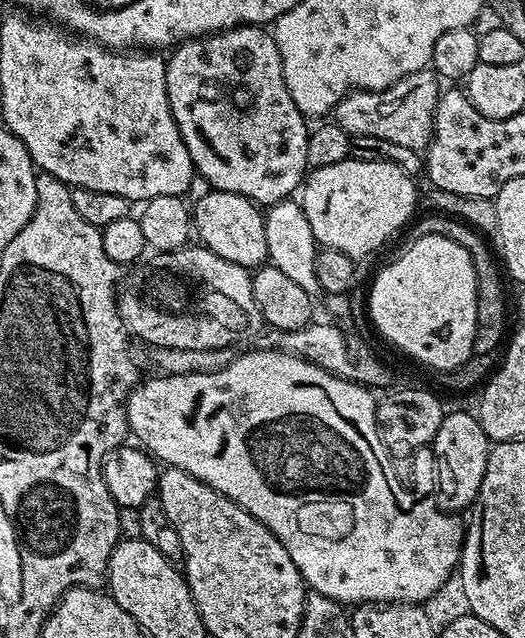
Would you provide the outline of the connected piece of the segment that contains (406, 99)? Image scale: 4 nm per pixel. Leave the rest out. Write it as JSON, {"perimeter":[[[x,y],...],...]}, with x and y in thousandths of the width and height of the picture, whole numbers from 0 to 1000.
{"perimeter":[[[806,108],[754,127],[728,143],[670,143],[632,176],[632,190],[670,215],[724,215],[804,240],[827,212],[827,180],[834,174],[838,124],[825,110]]]}

